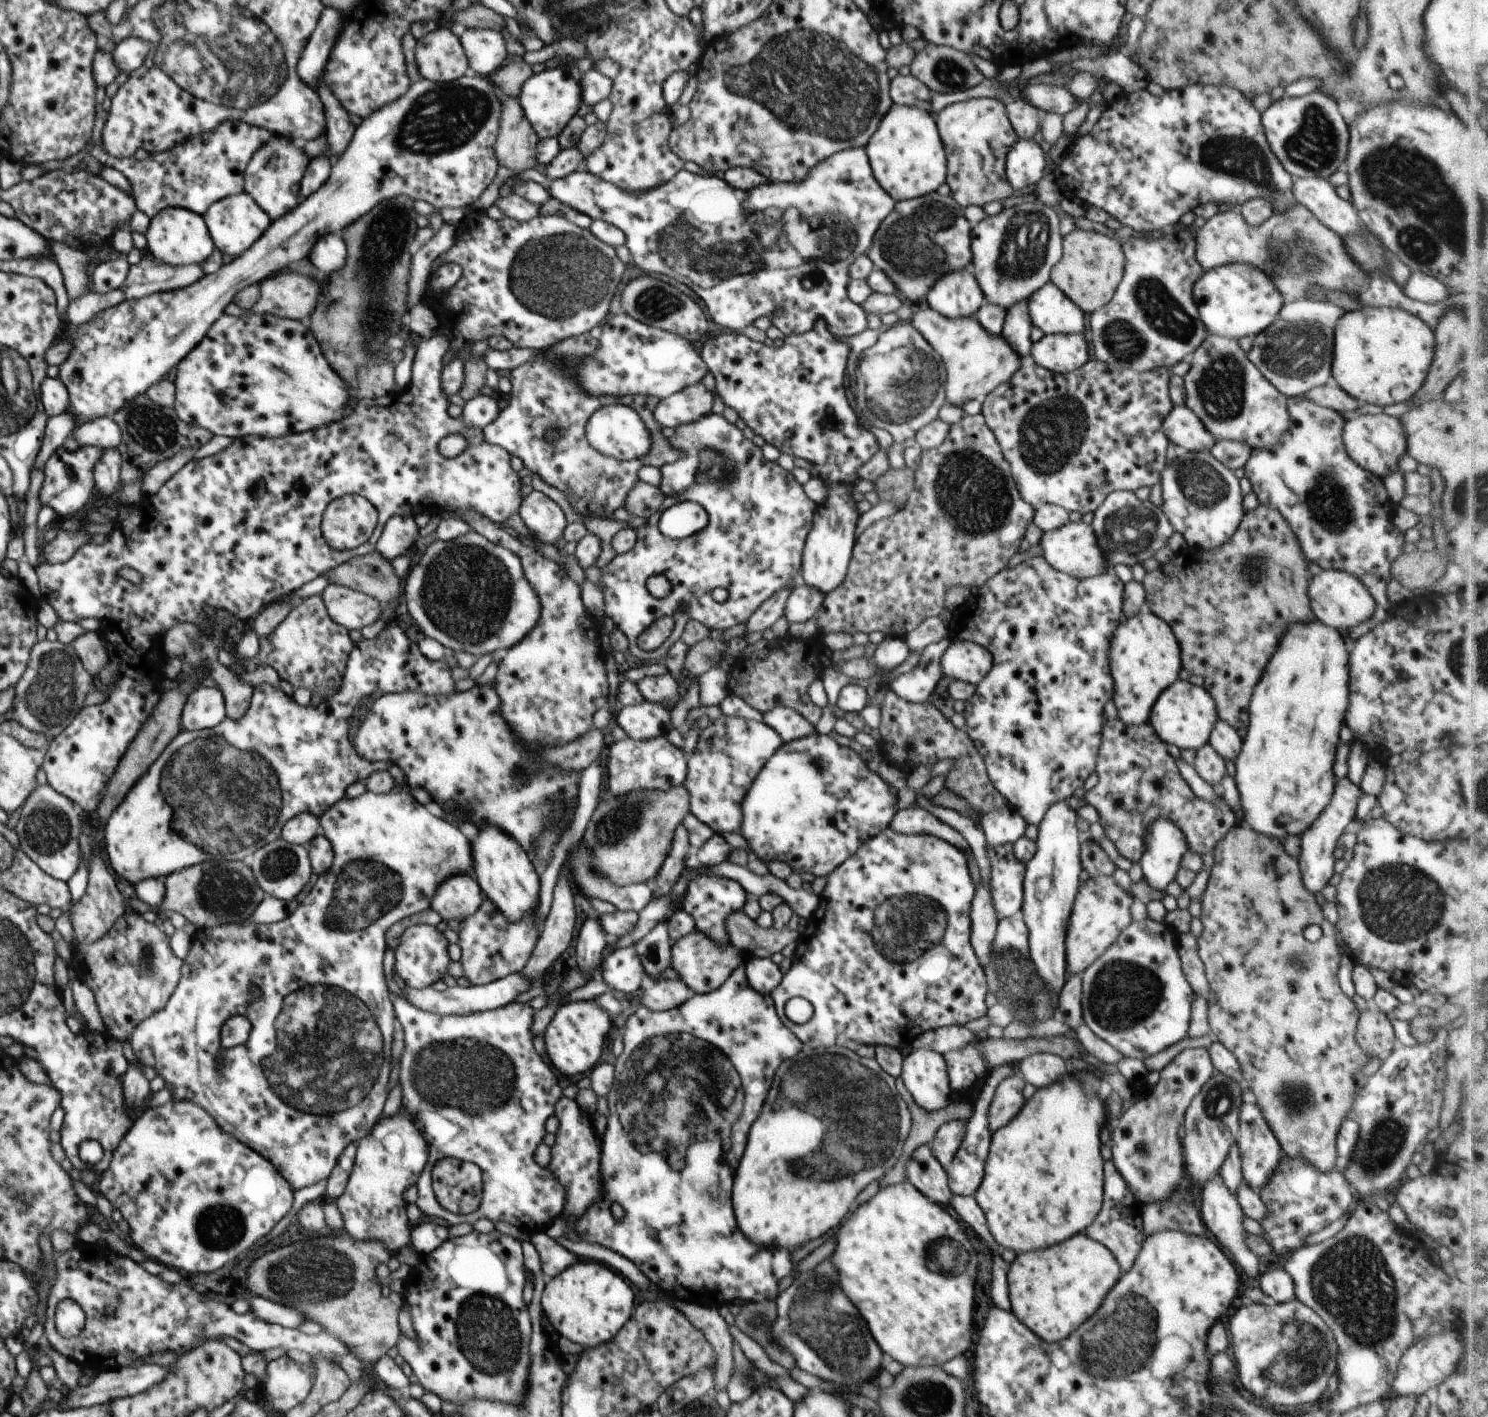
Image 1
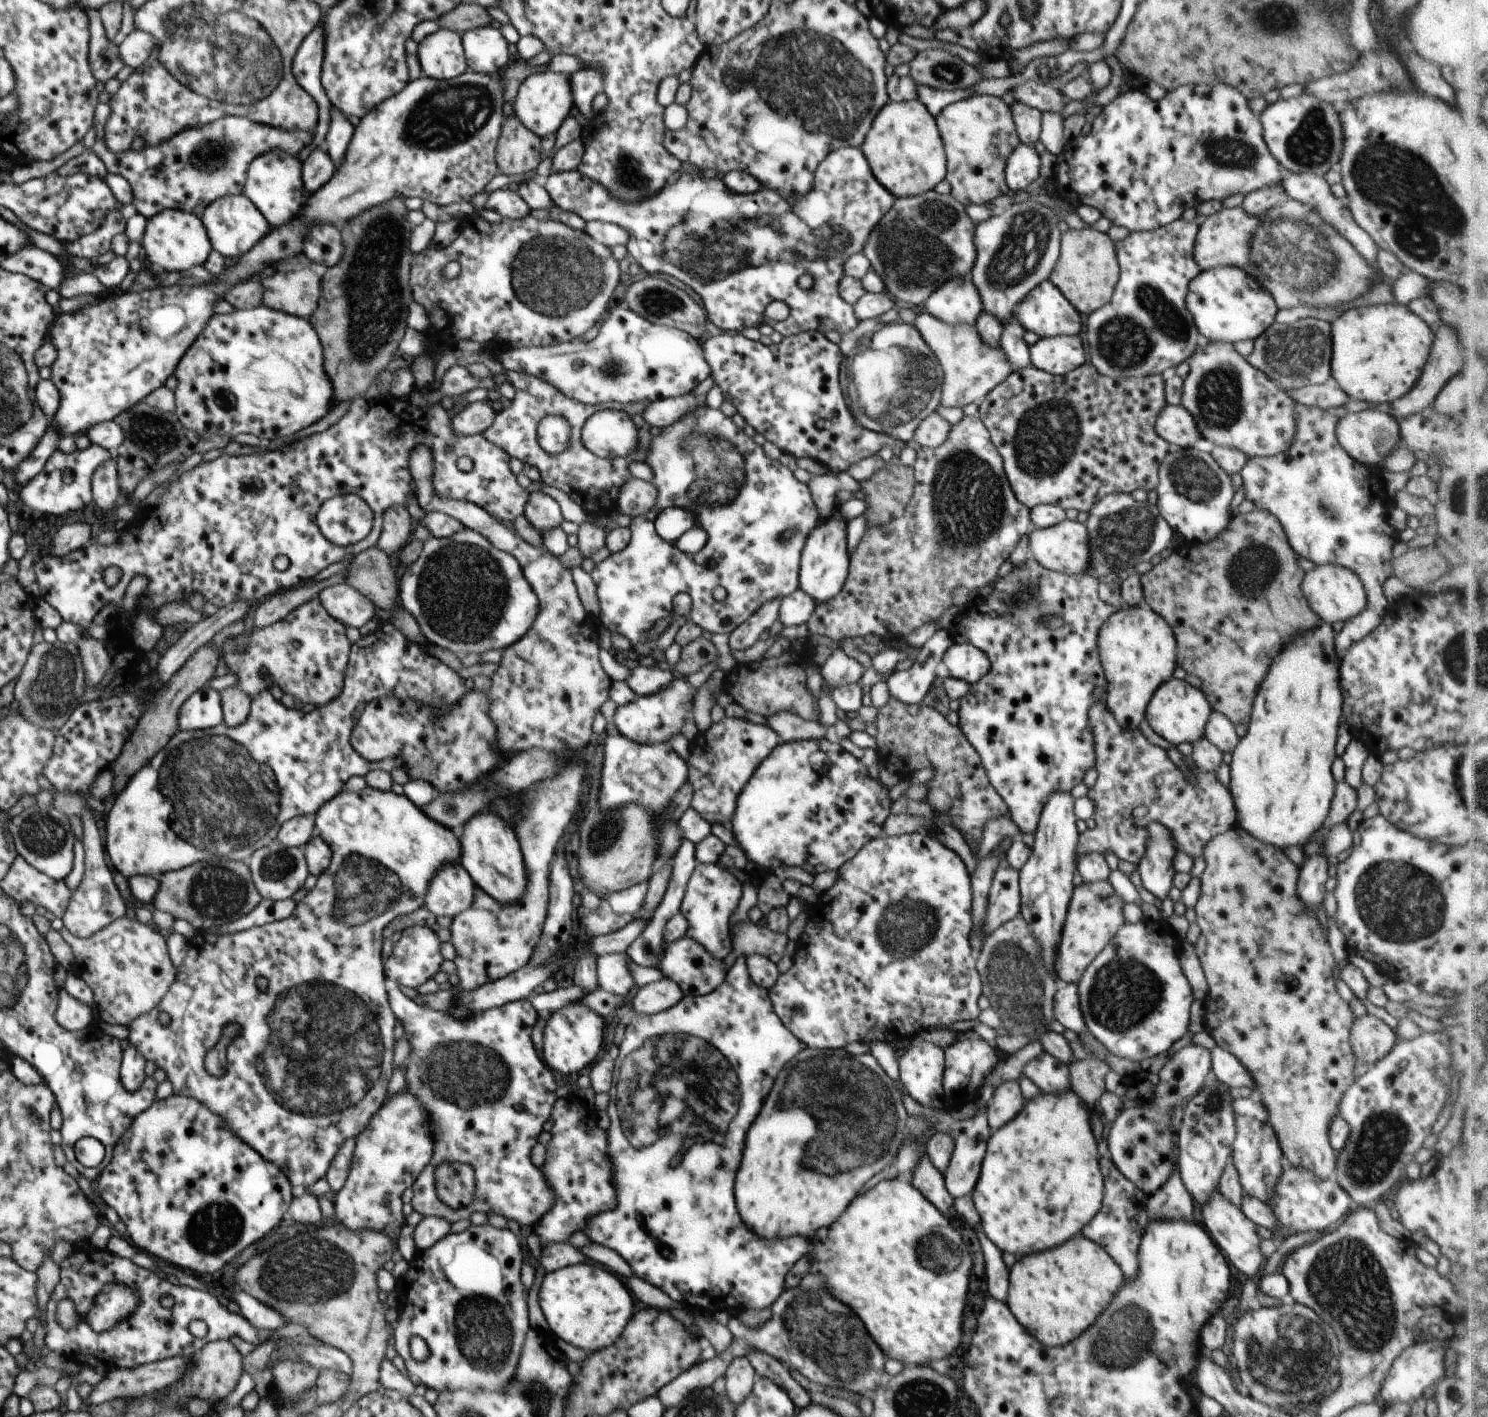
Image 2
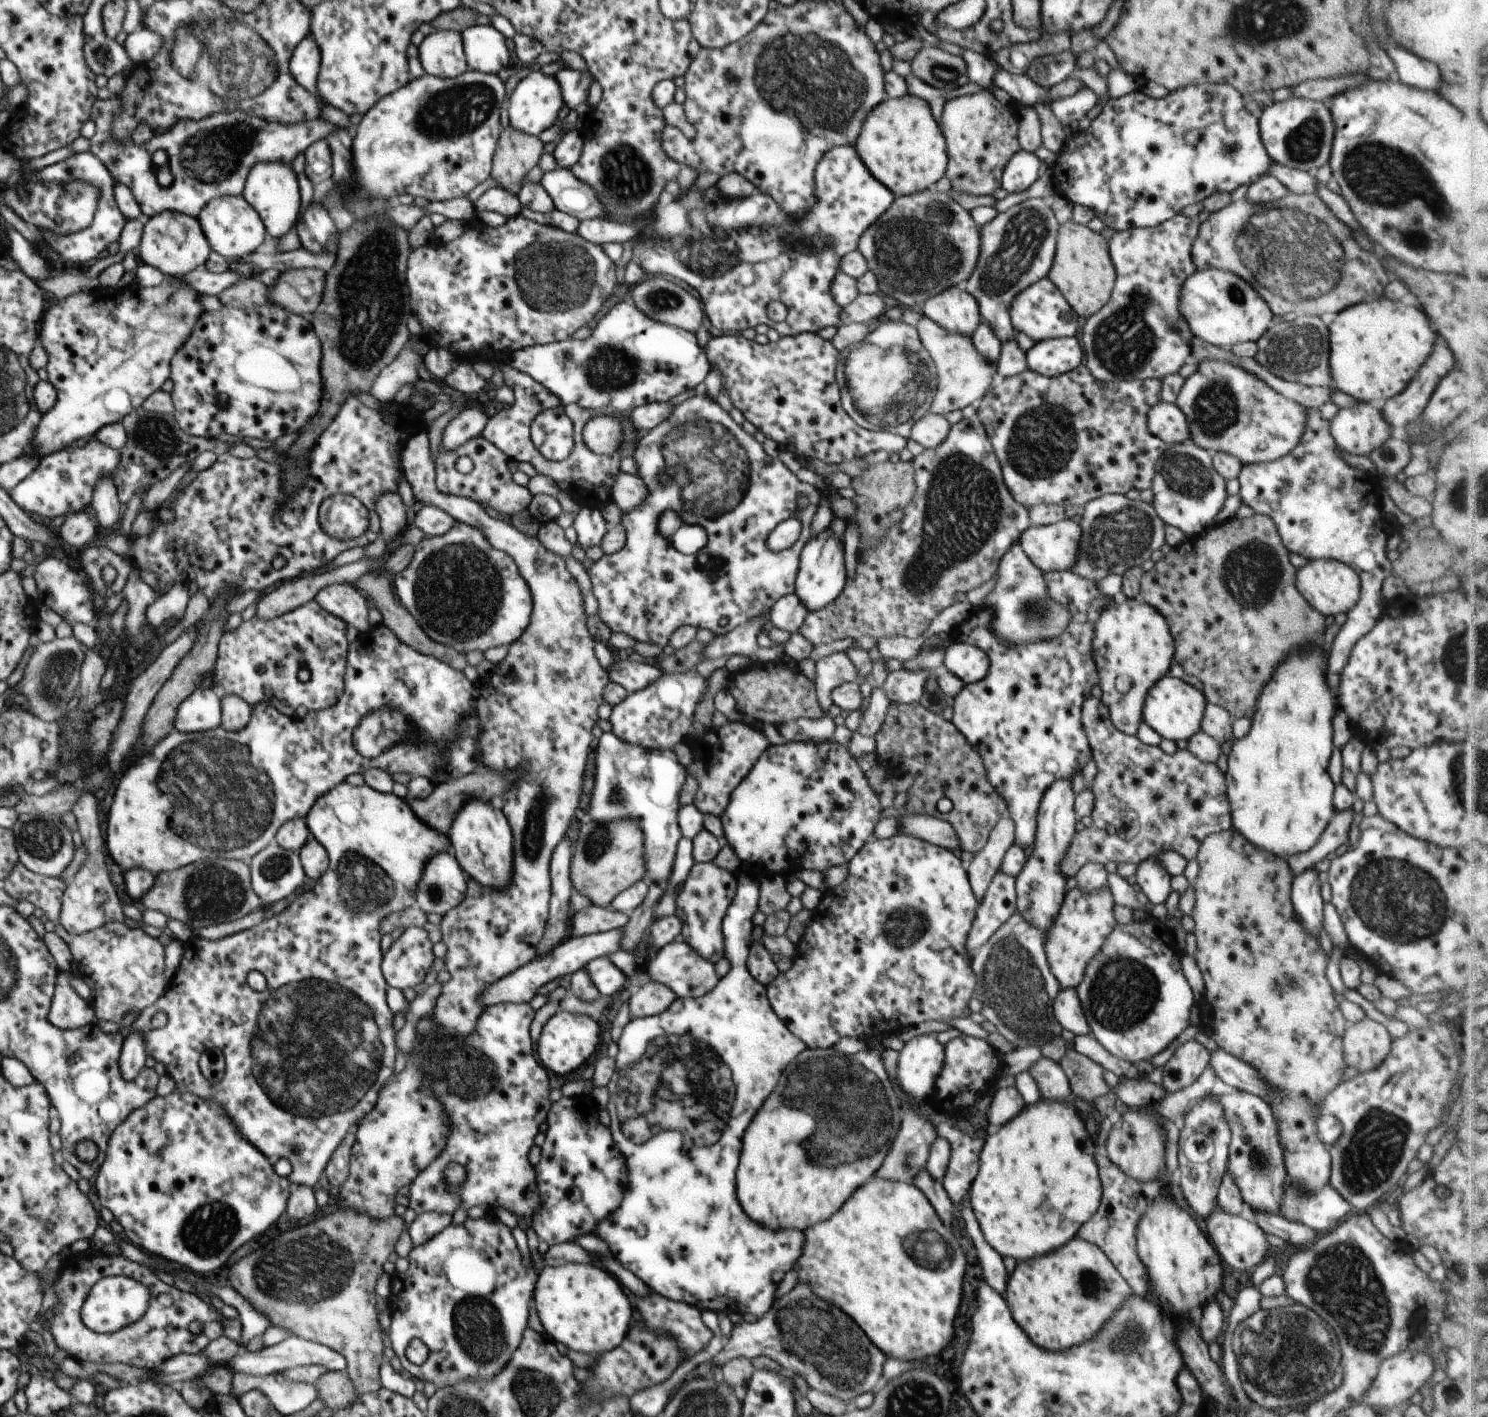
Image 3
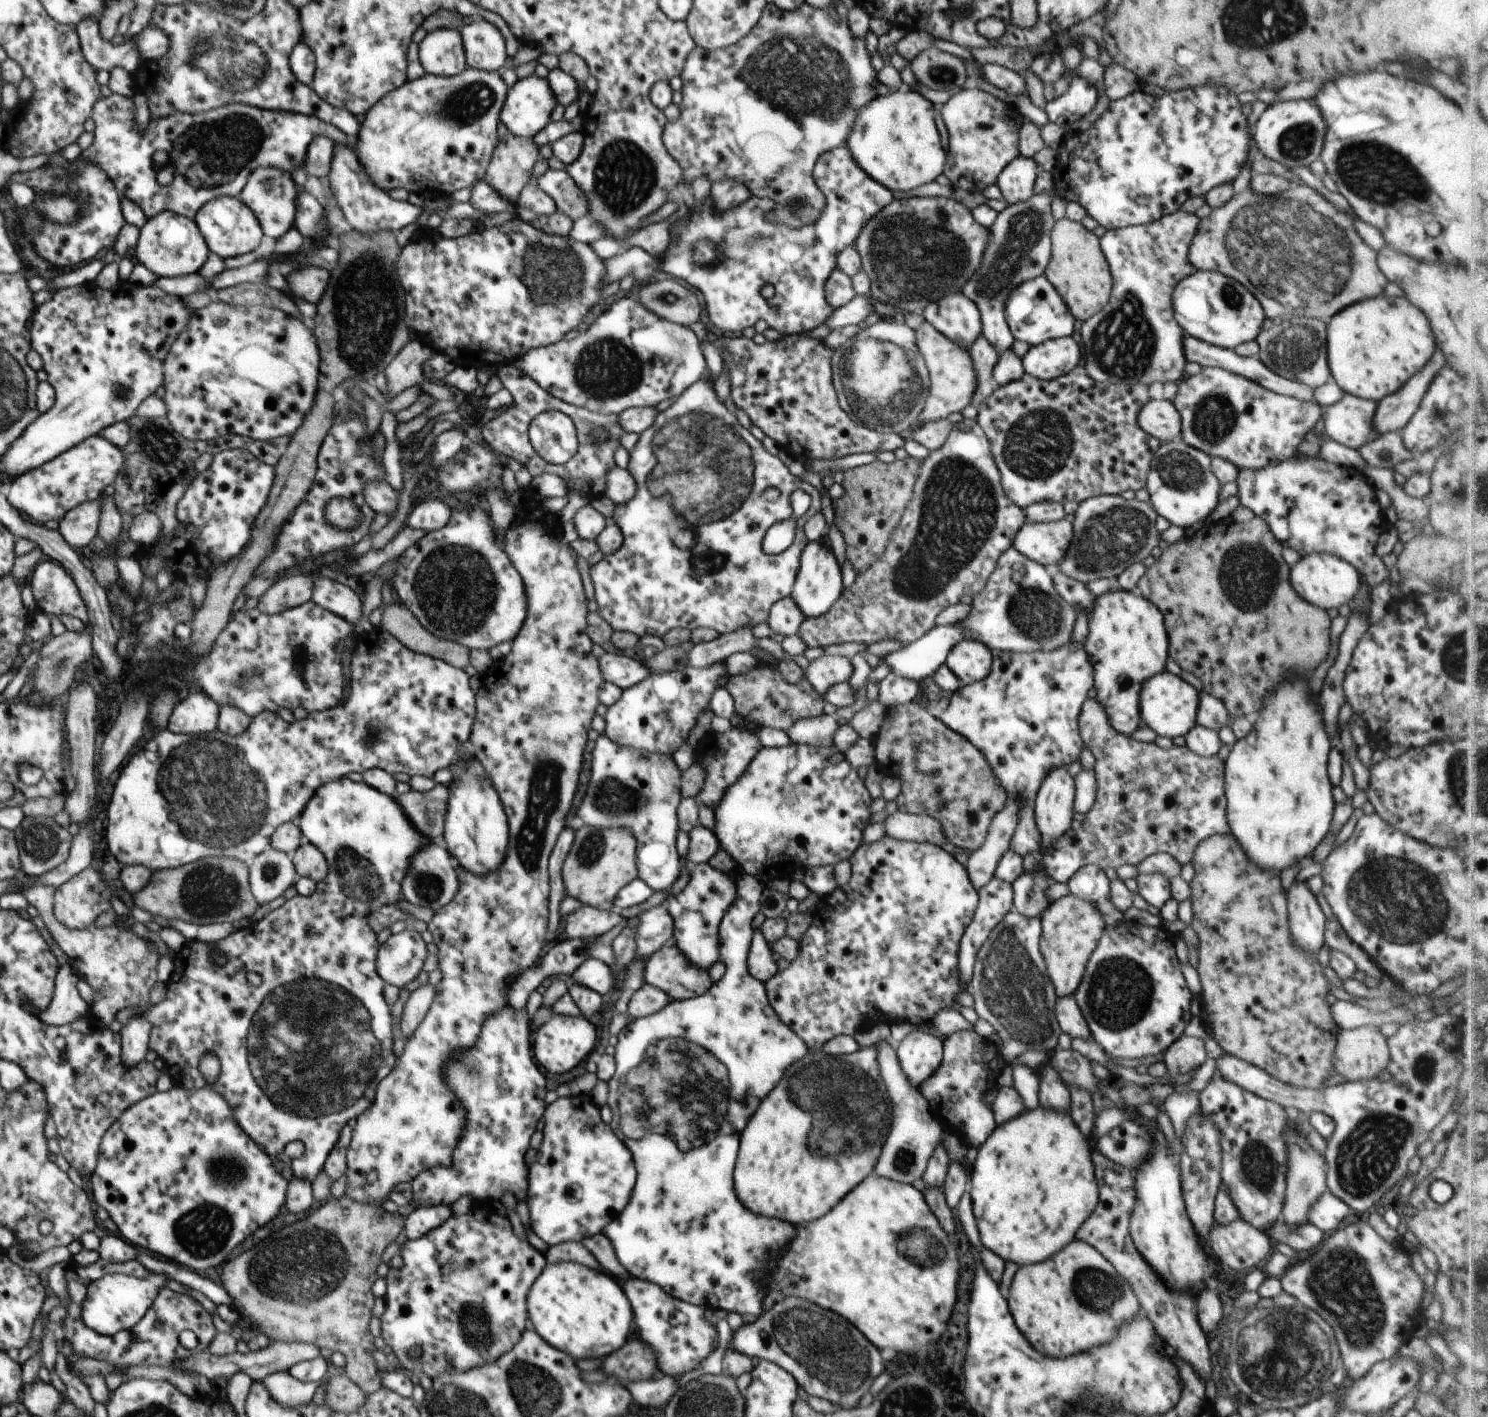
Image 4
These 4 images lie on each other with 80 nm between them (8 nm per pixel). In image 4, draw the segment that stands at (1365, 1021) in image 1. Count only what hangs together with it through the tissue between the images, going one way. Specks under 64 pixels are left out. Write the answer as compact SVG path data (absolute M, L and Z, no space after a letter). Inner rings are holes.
M1379 1026L1340 1030L1333 1065L1335 1072L1346 1080L1354 1082L1378 1076L1385 1072L1389 1060L1387 1038Z

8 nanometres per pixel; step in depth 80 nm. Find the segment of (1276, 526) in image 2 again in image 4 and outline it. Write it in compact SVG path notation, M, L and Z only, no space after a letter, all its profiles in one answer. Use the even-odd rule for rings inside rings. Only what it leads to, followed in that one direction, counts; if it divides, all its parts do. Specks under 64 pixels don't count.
M1260 517L1251 518L1246 522L1236 522L1230 519L1226 522L1216 522L1203 524L1202 528L1195 533L1186 534L1179 542L1169 544L1161 552L1160 558L1155 560L1146 572L1137 582L1140 594L1146 600L1154 603L1162 613L1165 620L1165 627L1169 638L1169 656L1186 672L1195 674L1203 684L1204 692L1215 696L1224 703L1227 711L1232 716L1244 717L1254 712L1260 712L1265 702L1265 696L1273 691L1284 679L1290 677L1290 674L1298 672L1302 676L1307 676L1314 671L1317 666L1325 660L1330 648L1330 623L1331 619L1324 609L1318 608L1303 599L1294 589L1290 582L1291 568L1282 557L1282 543L1274 536L1266 521Z

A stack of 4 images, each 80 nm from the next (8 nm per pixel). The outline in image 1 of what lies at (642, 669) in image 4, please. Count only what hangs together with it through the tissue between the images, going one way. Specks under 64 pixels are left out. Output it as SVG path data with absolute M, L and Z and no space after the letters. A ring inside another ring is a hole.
M670 673L644 678L637 685L646 701L668 705L670 709L673 709L682 698L679 693L679 684Z

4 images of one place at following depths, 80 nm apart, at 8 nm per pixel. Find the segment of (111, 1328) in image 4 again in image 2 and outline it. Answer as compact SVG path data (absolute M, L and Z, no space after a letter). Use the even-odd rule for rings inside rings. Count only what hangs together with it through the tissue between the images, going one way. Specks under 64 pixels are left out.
M120 1282L105 1284L86 1313L88 1325L97 1333L110 1331L139 1305L138 1295Z

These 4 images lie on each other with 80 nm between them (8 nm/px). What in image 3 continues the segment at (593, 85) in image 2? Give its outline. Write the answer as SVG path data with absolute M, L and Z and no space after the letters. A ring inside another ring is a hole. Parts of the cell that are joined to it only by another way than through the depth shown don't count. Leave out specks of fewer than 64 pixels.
M566 68L554 76L559 82L565 105L581 116L588 114L592 110L588 104L588 94L590 85L595 80L593 74L588 69L580 72Z

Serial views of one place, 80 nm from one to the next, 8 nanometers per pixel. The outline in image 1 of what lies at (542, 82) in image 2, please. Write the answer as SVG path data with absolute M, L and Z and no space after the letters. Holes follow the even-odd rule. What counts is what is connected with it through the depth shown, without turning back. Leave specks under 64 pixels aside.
M576 65L552 67L533 75L524 82L518 96L524 114L540 141L558 138L566 124L574 118L583 102L581 78L583 72Z

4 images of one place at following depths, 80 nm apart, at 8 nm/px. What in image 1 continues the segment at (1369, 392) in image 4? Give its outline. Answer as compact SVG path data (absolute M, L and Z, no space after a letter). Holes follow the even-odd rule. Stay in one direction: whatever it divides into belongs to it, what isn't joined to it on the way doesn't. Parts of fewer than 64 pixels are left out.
M1392 307L1348 311L1338 321L1334 334L1333 383L1360 402L1385 407L1410 401L1427 379L1434 358L1435 332L1408 311Z

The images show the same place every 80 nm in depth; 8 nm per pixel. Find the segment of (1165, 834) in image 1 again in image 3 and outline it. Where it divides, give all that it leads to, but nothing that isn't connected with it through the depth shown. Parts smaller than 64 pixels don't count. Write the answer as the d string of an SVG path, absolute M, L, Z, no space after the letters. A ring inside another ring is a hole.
M1155 856L1137 865L1136 889L1142 890L1152 903L1165 903L1172 892L1171 874L1159 863Z

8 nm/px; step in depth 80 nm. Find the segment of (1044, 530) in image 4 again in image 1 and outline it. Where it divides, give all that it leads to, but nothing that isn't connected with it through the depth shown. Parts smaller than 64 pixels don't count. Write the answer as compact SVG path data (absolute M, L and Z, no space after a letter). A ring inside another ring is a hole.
M1070 520L1070 522L1059 529L1045 532L1042 535L1040 543L1044 549L1042 556L1048 561L1048 564L1053 569L1069 574L1070 576L1087 579L1111 571L1107 565L1107 558L1097 541L1094 527L1091 524Z

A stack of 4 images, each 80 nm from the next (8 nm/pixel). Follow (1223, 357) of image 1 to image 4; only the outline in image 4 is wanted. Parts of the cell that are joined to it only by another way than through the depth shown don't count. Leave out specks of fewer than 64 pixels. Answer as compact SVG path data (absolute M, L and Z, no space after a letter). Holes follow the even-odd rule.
M1202 367L1202 370L1198 374L1193 374L1192 376L1189 376L1189 378L1184 379L1178 387L1176 398L1173 400L1173 405L1181 416L1182 441L1206 454L1209 454L1211 457L1225 458L1226 460L1233 462L1239 470L1259 469L1266 465L1275 465L1276 463L1293 457L1297 452L1300 443L1304 440L1306 434L1308 434L1308 431L1314 429L1316 422L1318 422L1318 419L1320 418L1320 405L1316 403L1307 403L1306 401L1301 401L1294 397L1275 393L1245 376L1234 374L1233 372L1220 367Z

